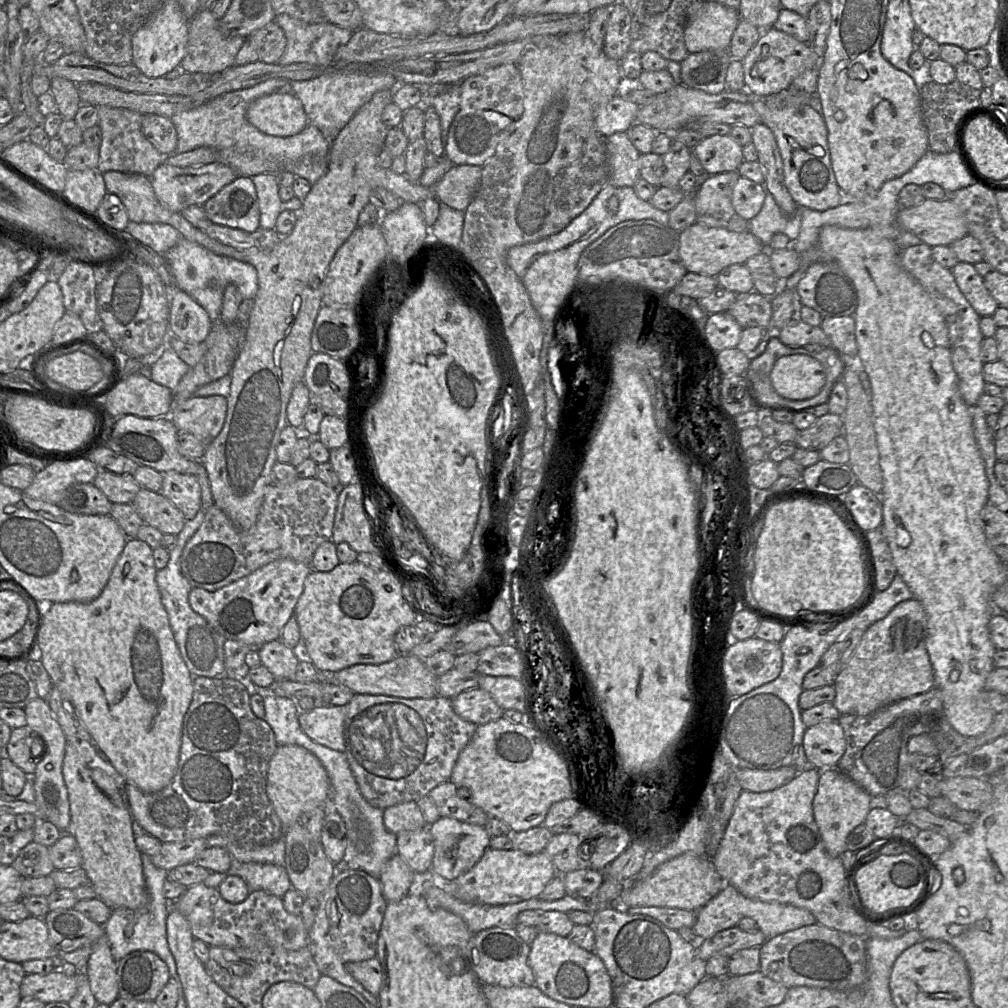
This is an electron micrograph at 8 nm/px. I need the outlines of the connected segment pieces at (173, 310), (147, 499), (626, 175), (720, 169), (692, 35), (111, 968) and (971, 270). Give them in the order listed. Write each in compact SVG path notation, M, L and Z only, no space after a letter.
M182 290L171 291L168 325L170 332L186 343L201 343L212 321L206 310Z
M141 487L131 503L144 524L157 528L162 534L178 535L186 522L183 513L165 496Z
M626 132L605 138L609 166L609 183L615 187L633 187L640 178L640 153Z
M730 135L704 137L693 153L710 175L737 171L744 161L742 147Z
M695 1L686 11L684 29L688 53L729 49L741 20L737 9L714 1Z
M106 934L93 945L85 966L85 976L99 1004L113 1003L118 997L117 962L112 956Z
M958 261L950 270L958 288L976 313L980 317L992 317L999 305L985 287L983 277L973 264Z

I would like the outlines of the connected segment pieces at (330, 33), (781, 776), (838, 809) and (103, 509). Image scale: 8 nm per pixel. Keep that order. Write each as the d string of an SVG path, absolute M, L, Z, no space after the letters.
M288 14L276 15L274 22L282 28L287 40L284 53L278 61L282 66L309 63L326 69L334 63L337 49L350 40L352 33L349 29L334 24L306 23Z
M782 766L771 770L734 769L742 790L765 792L776 789L791 781L797 770L793 766Z
M836 768L818 770L819 781L812 802L813 817L825 850L830 856L839 857L846 850L846 839L849 833L864 823L871 810L872 796Z
M74 483L65 489L57 505L75 514L107 515L112 502L93 483Z

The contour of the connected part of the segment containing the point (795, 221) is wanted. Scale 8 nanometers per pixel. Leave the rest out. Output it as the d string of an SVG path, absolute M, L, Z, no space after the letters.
M766 191L760 212L748 221L749 231L760 240L766 249L769 249L769 243L775 233L783 233L787 235L792 243L792 241L798 237L800 232L802 208L806 207L797 207L796 212L792 216L786 216L782 213L772 194Z

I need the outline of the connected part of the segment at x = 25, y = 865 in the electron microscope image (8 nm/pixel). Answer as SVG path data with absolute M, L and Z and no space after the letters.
M33 841L19 852L11 865L23 878L48 876L55 869L49 848Z

